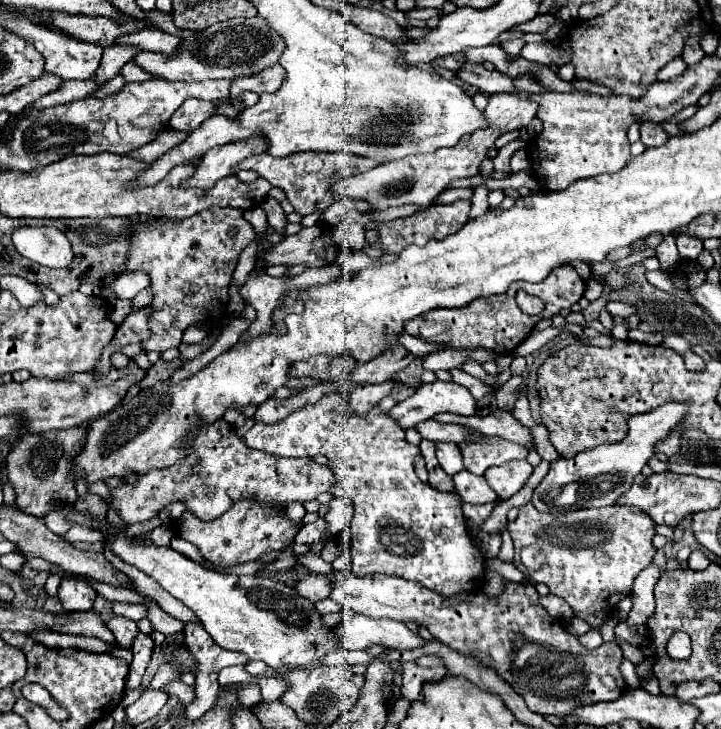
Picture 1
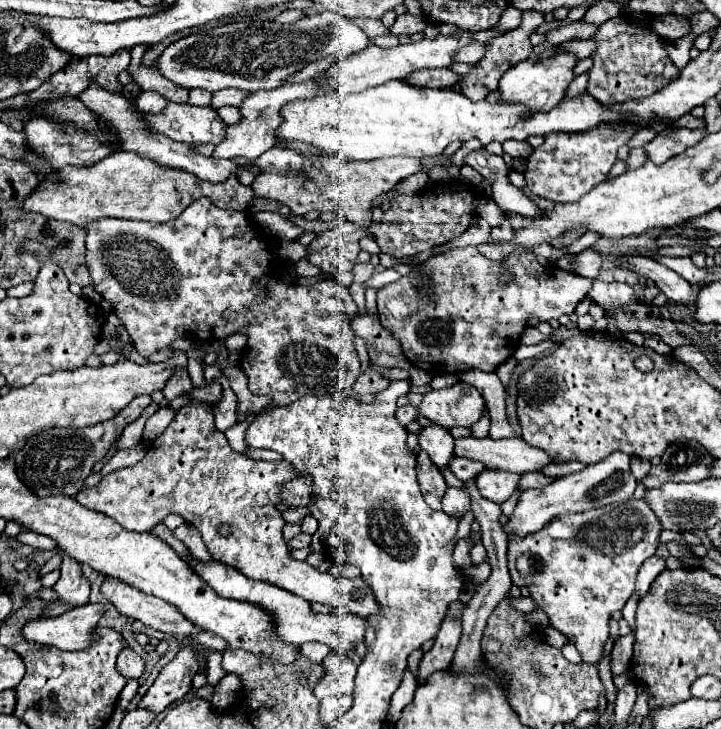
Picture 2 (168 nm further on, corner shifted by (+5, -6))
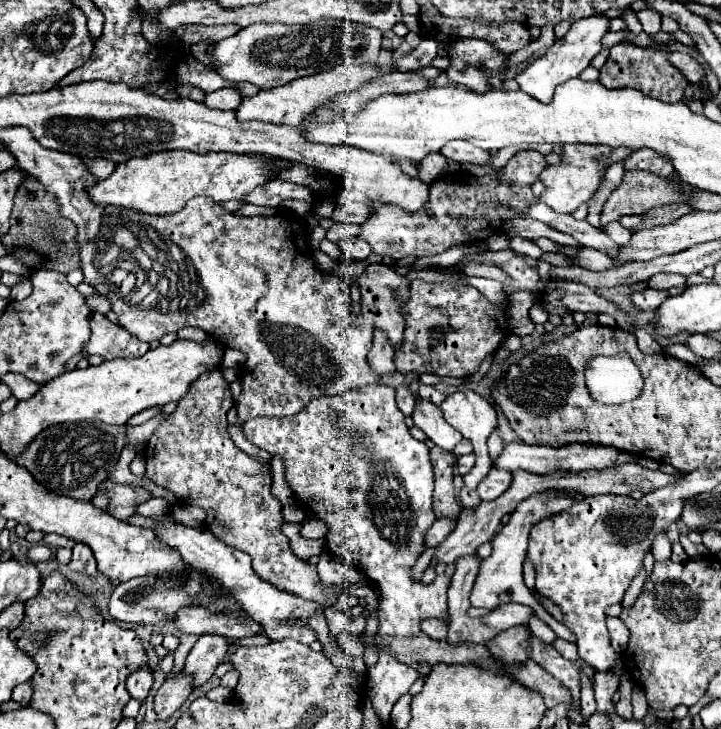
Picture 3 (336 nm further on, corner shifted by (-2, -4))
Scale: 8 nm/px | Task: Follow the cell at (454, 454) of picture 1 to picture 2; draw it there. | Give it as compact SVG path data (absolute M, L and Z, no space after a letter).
M427 425L427 427L421 427L417 437L419 437L419 447L429 453L431 461L439 469L443 469L451 461L455 439L451 437L449 429L441 425Z

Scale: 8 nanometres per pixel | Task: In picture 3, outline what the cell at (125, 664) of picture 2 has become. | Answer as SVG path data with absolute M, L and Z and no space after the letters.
M148 665L132 671L128 675L128 679L126 679L126 687L128 687L130 695L136 697L136 699L140 699L140 701L146 699L152 683L154 683L154 675L152 675L152 669Z

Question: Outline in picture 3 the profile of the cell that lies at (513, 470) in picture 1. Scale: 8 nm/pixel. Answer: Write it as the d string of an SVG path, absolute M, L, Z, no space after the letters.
M492 467L492 471L480 481L478 495L482 501L492 501L500 497L504 491L508 491L510 485L512 485L512 473Z

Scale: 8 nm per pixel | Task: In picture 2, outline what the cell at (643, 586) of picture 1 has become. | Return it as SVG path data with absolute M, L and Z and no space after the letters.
M657 555L649 557L649 559L641 565L639 575L637 575L637 593L639 593L641 597L649 591L651 583L655 581L655 577L657 577L663 569L665 569L665 559L661 559L661 557L657 557Z

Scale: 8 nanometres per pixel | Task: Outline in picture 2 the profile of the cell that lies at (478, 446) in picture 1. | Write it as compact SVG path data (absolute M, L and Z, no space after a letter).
M451 461L451 463L449 463L449 469L453 471L453 475L455 475L457 479L469 481L469 479L477 477L477 475L485 469L485 465L479 463L479 461Z

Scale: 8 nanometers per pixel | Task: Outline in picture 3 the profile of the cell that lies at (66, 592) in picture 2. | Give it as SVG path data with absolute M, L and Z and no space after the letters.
M80 543L74 545L72 549L72 561L68 563L68 567L72 571L78 571L78 573L84 573L88 577L96 577L98 569L96 569L96 561L94 561L94 555L90 551L90 547L84 547Z

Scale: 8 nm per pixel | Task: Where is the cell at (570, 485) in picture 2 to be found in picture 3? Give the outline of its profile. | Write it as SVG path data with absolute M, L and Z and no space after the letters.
M548 489L548 491L540 491L536 495L530 495L528 499L524 499L516 511L510 515L510 521L502 527L502 531L498 531L492 539L492 555L488 559L482 559L482 565L480 565L480 573L476 577L476 583L474 583L474 589L472 589L472 595L470 595L470 603L472 607L486 607L486 609L494 609L502 603L522 603L522 605L528 605L536 611L538 619L542 619L544 623L548 623L556 635L560 639L566 639L566 641L572 641L574 643L574 637L572 637L572 631L568 631L562 623L558 623L534 597L534 593L524 585L522 581L522 565L524 565L524 559L526 559L526 551L528 551L528 535L530 535L530 529L540 523L542 519L548 519L550 515L556 515L568 507L572 507L578 499L582 499L580 493L576 491L556 491L556 489Z

